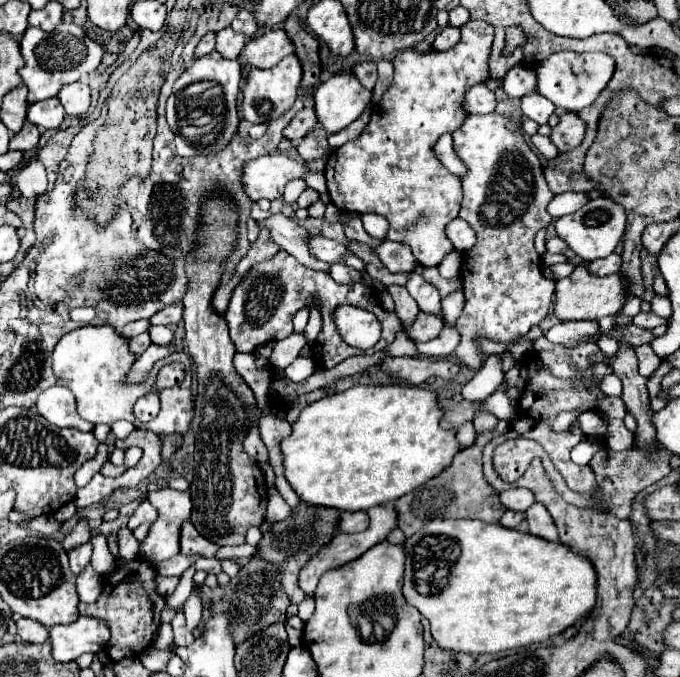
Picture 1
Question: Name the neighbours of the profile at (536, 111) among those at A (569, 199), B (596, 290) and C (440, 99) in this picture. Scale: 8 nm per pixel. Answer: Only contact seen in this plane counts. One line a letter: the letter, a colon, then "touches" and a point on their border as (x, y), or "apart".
A: apart
B: apart
C: apart

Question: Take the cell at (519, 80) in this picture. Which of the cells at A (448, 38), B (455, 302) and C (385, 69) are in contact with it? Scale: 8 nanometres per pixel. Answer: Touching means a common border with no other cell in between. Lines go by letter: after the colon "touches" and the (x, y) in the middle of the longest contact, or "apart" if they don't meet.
A: apart
B: apart
C: apart

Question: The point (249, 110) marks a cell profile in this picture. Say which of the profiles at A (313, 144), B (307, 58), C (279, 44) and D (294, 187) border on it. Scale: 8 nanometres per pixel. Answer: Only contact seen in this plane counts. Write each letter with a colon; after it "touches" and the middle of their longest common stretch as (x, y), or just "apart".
A: apart
B: touches (300, 66)
C: touches (271, 66)
D: apart

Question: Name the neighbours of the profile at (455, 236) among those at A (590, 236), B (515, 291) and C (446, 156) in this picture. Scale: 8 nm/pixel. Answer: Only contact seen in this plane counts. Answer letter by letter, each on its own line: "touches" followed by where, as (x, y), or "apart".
A: apart
B: touches (473, 231)
C: apart

